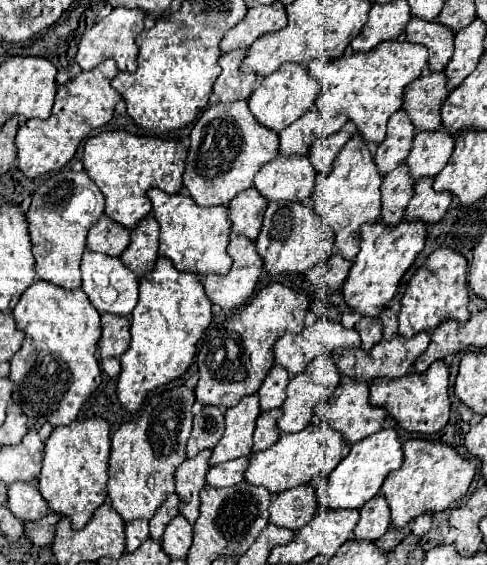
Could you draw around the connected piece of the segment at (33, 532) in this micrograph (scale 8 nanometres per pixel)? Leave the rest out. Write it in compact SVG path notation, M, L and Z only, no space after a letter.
M49 512L47 516L43 516L41 520L33 520L33 522L25 522L25 534L29 536L29 540L37 546L47 546L53 542L55 536L55 528L61 516L57 516L55 512Z

